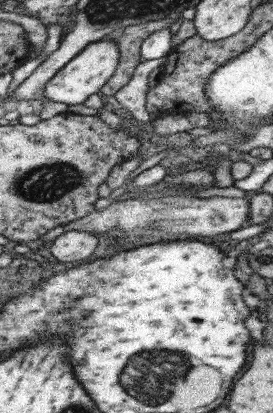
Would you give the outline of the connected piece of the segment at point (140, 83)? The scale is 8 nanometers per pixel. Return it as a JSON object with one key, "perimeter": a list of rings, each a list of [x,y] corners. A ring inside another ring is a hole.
{"perimeter":[[[165,58],[140,61],[135,74],[126,86],[120,88],[120,91],[113,99],[113,102],[123,106],[140,123],[148,123],[148,119],[150,119],[149,113],[145,110],[146,95],[149,91],[148,86],[146,86],[148,73],[156,67],[162,67],[164,63]]]}

